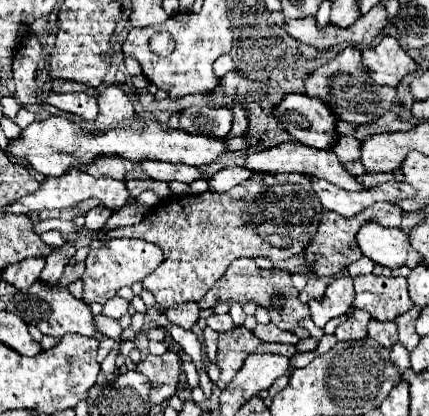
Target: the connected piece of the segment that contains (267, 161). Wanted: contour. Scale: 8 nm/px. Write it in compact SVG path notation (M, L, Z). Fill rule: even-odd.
M282 142L278 146L272 146L272 148L266 148L266 150L260 150L256 154L248 154L246 156L246 168L252 170L252 172L300 172L300 174L306 174L306 176L318 176L338 188L344 188L344 190L362 190L364 186L358 184L354 180L354 176L350 176L338 156L334 152L326 152L326 150L316 150L316 148L310 148L310 146L302 146L298 142Z

